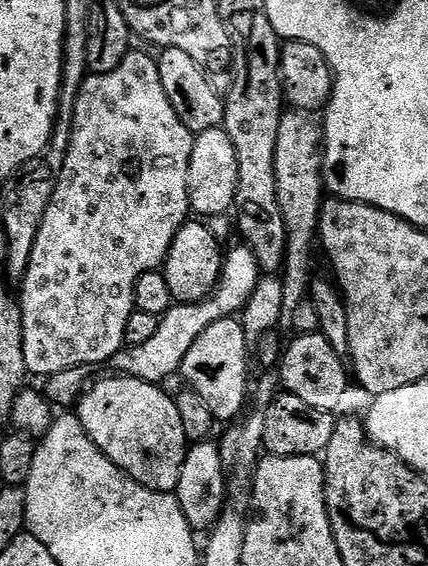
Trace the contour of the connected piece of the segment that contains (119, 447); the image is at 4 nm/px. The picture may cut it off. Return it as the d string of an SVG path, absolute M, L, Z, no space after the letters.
M111 375L105 381L89 388L78 402L78 416L86 435L115 465L142 487L155 493L175 493L178 478L182 476L182 463L186 459L190 443L182 431L182 415L178 415L176 398L170 392L163 393L160 385L123 375Z

